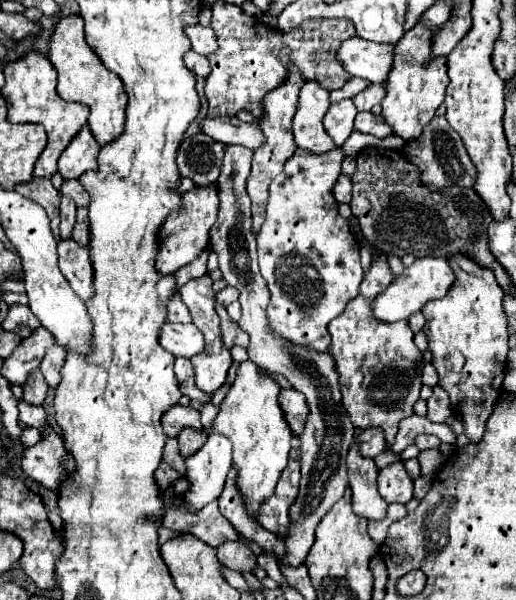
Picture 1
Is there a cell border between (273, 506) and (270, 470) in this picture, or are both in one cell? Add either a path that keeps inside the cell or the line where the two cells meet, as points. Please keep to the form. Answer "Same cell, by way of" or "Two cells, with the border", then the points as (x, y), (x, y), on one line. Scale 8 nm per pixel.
Two cells, with the border (255, 518), (261, 502), (265, 498), (271, 497), (272, 493), (274, 493), (282, 471), (288, 466), (289, 454), (294, 444)

